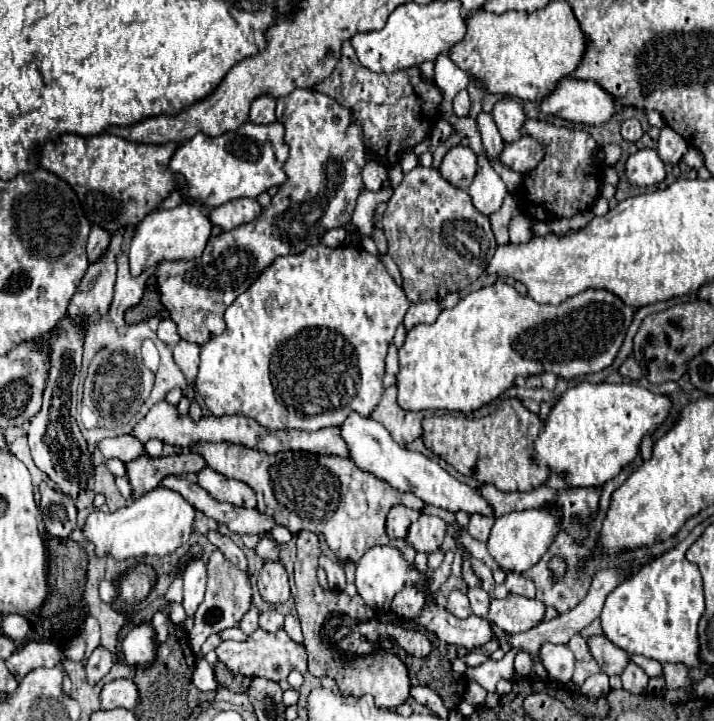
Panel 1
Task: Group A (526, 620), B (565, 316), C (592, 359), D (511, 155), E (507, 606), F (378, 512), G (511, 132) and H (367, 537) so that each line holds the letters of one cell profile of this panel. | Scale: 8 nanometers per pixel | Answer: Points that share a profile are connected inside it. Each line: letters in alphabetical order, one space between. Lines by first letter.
A E
B C
D
F H
G

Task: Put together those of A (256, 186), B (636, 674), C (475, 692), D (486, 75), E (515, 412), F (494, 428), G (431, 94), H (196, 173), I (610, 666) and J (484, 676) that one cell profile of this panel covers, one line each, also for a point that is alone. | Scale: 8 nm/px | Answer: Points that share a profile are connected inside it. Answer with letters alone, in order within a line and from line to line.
A H
B
C
D
E F
G
I
J

